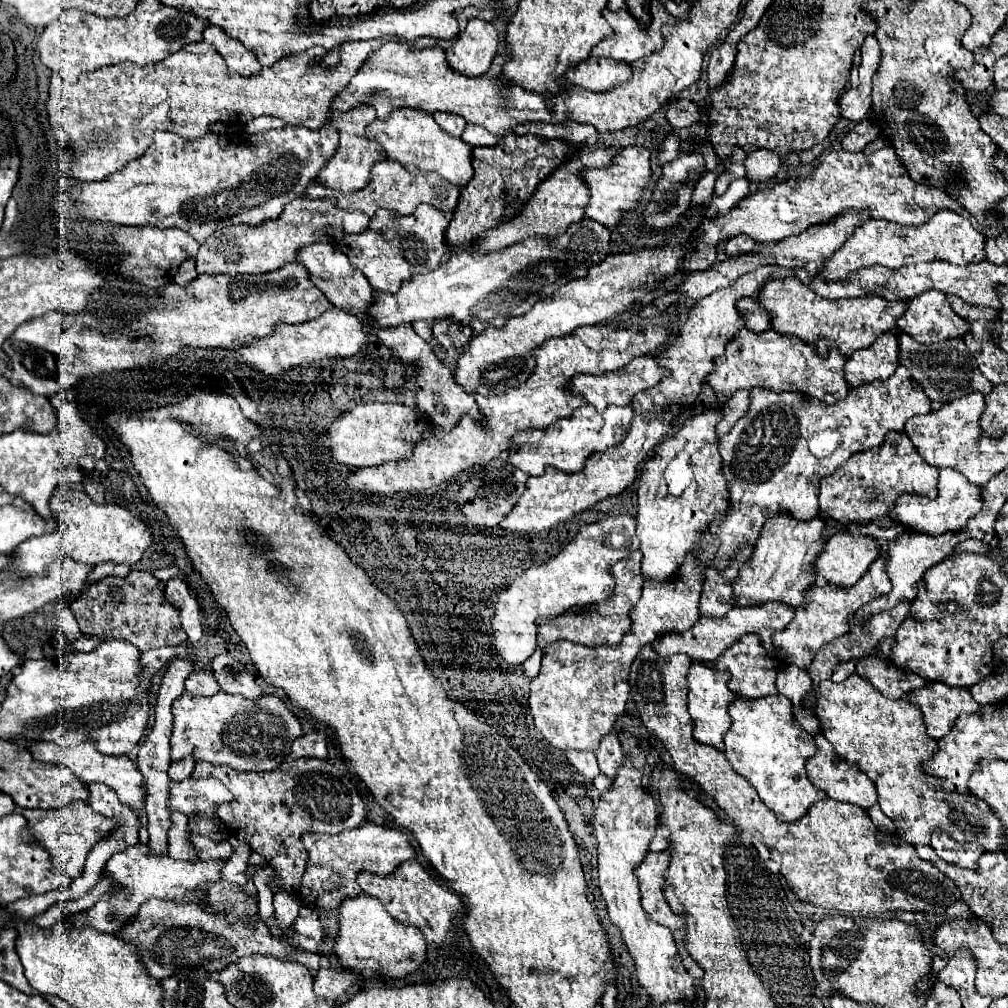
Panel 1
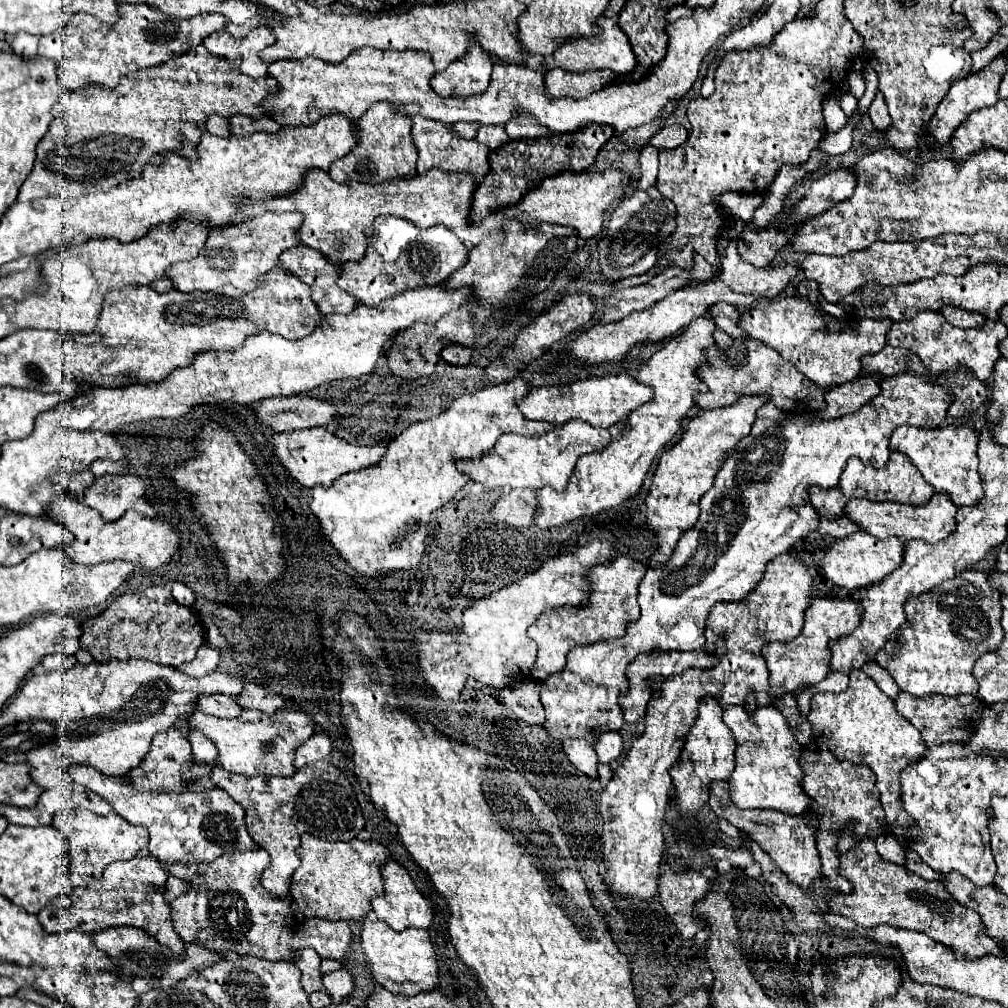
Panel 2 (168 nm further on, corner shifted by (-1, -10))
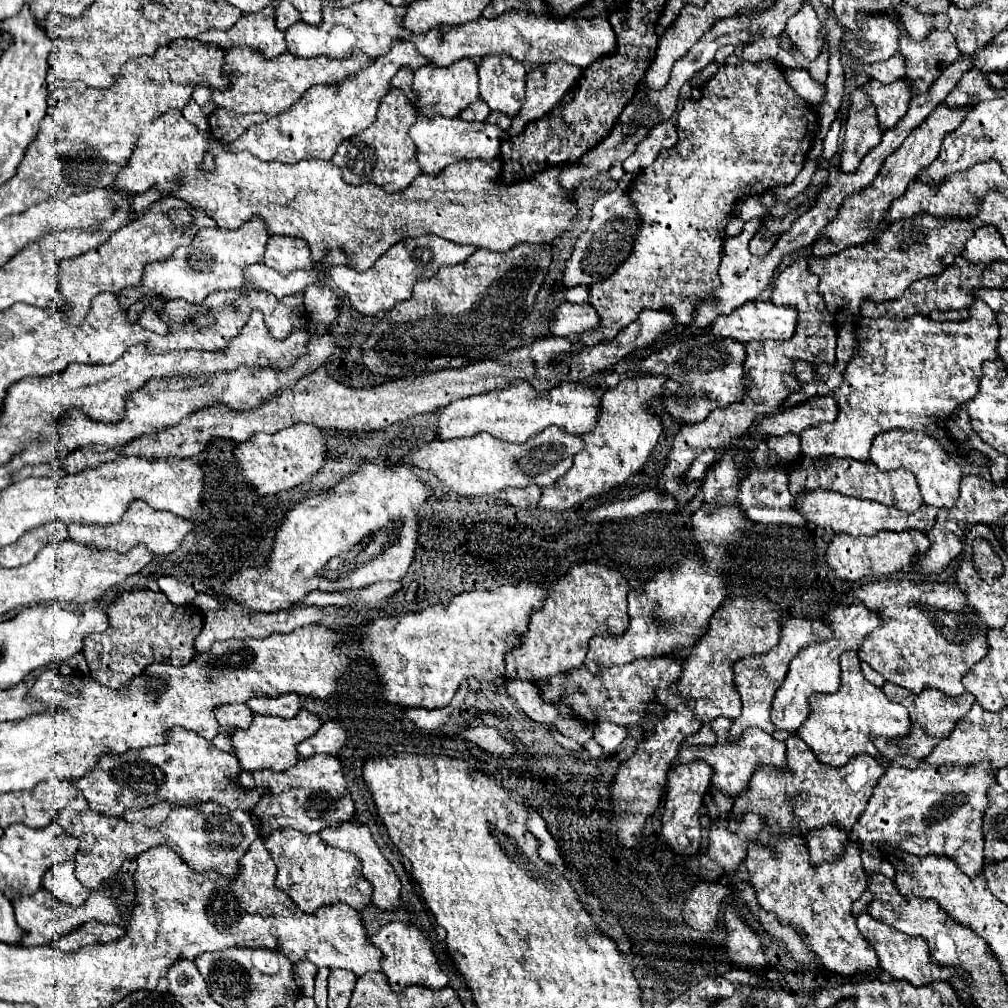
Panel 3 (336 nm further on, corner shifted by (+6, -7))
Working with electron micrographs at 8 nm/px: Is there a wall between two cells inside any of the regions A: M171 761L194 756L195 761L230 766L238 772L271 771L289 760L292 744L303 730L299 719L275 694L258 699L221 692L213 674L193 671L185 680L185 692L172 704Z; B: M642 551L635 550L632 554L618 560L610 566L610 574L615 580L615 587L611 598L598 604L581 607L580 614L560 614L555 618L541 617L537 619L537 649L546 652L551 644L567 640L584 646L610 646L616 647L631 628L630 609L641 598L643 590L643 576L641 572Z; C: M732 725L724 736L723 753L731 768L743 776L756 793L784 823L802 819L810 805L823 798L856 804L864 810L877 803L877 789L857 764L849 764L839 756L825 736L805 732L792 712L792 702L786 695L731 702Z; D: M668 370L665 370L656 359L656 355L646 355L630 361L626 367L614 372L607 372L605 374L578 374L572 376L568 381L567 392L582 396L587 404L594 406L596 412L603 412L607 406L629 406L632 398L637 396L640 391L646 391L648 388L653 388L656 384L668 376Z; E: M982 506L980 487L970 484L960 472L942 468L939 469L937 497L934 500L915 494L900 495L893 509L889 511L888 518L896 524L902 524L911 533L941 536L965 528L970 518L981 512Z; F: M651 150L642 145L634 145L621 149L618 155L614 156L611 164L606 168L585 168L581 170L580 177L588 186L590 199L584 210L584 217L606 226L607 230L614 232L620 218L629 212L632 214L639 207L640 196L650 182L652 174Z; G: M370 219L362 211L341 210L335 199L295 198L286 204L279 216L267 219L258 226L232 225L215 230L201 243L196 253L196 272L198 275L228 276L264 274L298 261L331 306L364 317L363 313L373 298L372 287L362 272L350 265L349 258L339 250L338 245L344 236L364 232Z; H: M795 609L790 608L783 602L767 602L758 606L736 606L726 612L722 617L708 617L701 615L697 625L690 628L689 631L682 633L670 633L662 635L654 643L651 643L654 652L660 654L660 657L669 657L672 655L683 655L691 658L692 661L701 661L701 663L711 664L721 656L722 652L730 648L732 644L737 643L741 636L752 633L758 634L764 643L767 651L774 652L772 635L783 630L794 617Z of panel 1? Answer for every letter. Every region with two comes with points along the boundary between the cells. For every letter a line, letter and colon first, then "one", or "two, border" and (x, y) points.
A: two, border (185, 691), (196, 695), (212, 695), (218, 691), (220, 692)
B: one
C: two, border (814, 735), (815, 748), (804, 761), (804, 768), (807, 777), (827, 796)
D: one
E: one
F: one
G: two, border (337, 246), (329, 242), (308, 243), (297, 250), (297, 260)
H: one

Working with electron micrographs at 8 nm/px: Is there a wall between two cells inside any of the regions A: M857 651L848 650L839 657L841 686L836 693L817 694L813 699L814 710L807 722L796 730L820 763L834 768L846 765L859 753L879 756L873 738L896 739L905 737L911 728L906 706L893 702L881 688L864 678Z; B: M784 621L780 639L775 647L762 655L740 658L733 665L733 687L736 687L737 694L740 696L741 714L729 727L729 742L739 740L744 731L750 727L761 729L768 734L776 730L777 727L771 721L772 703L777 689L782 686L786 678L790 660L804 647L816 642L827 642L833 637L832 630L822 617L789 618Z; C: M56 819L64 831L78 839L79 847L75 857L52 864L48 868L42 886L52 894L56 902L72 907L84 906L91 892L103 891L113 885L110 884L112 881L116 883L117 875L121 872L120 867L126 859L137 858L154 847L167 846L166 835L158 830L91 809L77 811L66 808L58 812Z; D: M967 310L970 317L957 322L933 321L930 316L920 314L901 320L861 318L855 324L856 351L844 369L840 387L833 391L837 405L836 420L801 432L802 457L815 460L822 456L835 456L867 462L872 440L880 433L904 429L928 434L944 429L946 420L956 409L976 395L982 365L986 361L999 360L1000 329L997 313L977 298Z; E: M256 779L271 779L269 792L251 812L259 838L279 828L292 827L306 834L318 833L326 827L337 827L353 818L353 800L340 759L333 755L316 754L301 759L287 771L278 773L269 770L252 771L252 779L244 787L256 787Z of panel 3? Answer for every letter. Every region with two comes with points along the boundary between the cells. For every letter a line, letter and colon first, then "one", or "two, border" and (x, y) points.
A: one
B: one
C: two, border (74, 858), (75, 876), (91, 891)
D: one
E: one

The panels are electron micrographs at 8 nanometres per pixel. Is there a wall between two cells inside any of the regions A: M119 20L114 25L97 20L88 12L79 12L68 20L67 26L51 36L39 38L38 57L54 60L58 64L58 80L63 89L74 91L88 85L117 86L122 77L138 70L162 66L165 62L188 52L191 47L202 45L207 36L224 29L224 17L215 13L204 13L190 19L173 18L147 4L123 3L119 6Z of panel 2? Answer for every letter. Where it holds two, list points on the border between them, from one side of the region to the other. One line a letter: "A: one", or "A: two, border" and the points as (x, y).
A: one

